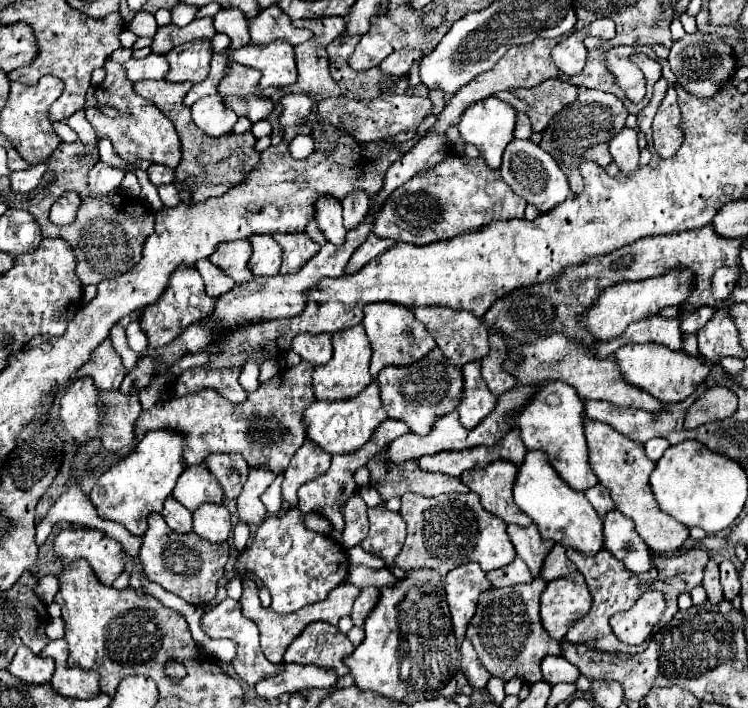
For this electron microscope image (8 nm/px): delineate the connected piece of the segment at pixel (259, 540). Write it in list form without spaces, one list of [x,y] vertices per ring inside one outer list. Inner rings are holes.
[[[289,509],[281,517],[267,517],[257,527],[253,543],[239,553],[235,576],[243,580],[245,573],[257,575],[271,591],[273,611],[293,613],[305,605],[325,600],[331,589],[347,581],[349,559],[339,541],[305,529],[301,523],[301,513],[297,509]]]

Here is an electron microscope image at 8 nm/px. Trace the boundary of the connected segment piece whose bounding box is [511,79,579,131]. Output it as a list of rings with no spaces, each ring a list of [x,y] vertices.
[[[547,79],[531,89],[511,89],[511,93],[529,105],[529,119],[533,131],[543,131],[555,111],[561,111],[565,105],[577,99],[579,89],[561,79]]]

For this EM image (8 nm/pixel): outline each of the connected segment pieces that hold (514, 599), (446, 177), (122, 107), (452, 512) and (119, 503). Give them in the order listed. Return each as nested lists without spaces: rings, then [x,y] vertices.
[[[543,577],[533,579],[527,585],[515,585],[509,589],[489,589],[481,593],[477,613],[469,625],[467,637],[479,655],[479,661],[489,669],[493,677],[509,681],[519,677],[525,683],[541,681],[539,663],[545,655],[561,655],[559,641],[551,639],[539,619],[539,595],[545,589]]]
[[[449,155],[433,169],[415,175],[403,187],[395,189],[373,221],[373,233],[381,239],[393,239],[413,245],[429,245],[441,239],[477,231],[491,221],[521,219],[527,203],[511,191],[501,171],[489,171],[481,157],[467,159]]]
[[[107,61],[105,63],[105,71],[107,71],[107,77],[105,81],[97,87],[97,101],[99,105],[111,105],[115,107],[117,111],[129,115],[131,119],[107,119],[99,107],[95,109],[87,109],[87,121],[93,125],[97,137],[109,137],[115,151],[127,159],[127,161],[141,161],[141,159],[147,159],[151,163],[161,163],[161,165],[167,165],[171,169],[175,169],[181,161],[181,143],[179,143],[179,135],[175,131],[175,125],[151,103],[147,103],[143,97],[139,97],[135,91],[133,91],[133,83],[127,79],[125,75],[125,67],[121,63],[113,63],[113,61]]]
[[[449,493],[437,497],[421,495],[403,495],[401,497],[401,517],[407,523],[407,539],[401,553],[395,559],[395,565],[411,571],[421,567],[431,567],[445,577],[453,567],[459,567],[469,561],[477,561],[485,573],[505,567],[515,559],[513,543],[507,537],[507,523],[497,515],[485,511],[479,503],[479,497],[471,493]]]
[[[149,431],[137,449],[121,463],[107,469],[91,489],[89,497],[101,519],[121,523],[131,535],[147,531],[147,517],[163,509],[163,501],[171,495],[185,465],[181,465],[183,439],[173,431]]]

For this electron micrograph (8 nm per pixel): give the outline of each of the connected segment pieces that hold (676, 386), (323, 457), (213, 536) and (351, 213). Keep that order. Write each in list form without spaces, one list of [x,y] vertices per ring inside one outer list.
[[[627,343],[615,351],[621,375],[635,387],[647,391],[655,399],[663,403],[677,403],[685,401],[709,375],[711,365],[701,357],[691,357],[685,351],[671,351],[665,345],[637,345],[637,343]]]
[[[307,439],[301,449],[293,455],[289,467],[285,469],[283,479],[283,499],[297,507],[297,489],[307,483],[309,479],[317,479],[323,475],[331,465],[331,455],[325,453],[317,443]]]
[[[215,503],[201,505],[197,511],[193,511],[193,531],[211,543],[227,541],[231,533],[227,507]]]
[[[355,191],[353,195],[349,195],[343,203],[343,225],[347,231],[355,229],[363,219],[365,215],[369,213],[369,205],[371,205],[371,197]]]

